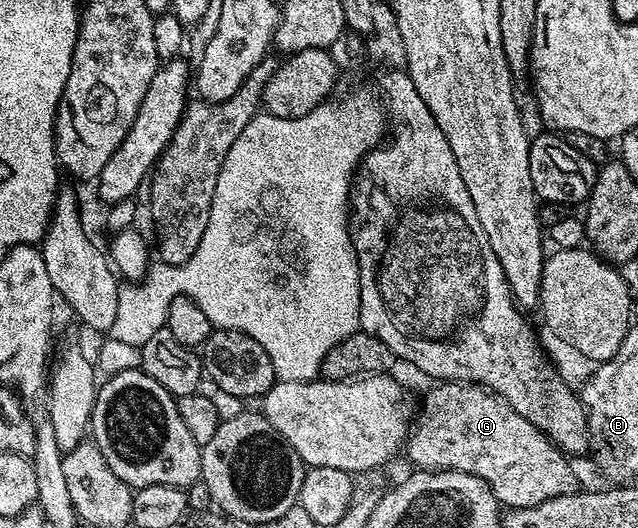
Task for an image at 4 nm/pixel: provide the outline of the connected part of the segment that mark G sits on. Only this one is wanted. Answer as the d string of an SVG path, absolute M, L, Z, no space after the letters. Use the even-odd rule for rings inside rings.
M437 382L432 385L434 388L425 396L425 401L420 401L419 411L415 416L415 423L412 425L407 441L407 452L409 448L409 460L414 465L414 469L423 472L462 472L463 474L475 474L475 478L479 478L483 482L487 482L487 486L495 494L497 503L506 509L530 508L531 506L539 506L539 502L547 502L556 496L566 496L578 487L577 476L573 473L573 468L569 465L570 457L562 452L549 437L544 436L538 428L531 422L527 422L527 418L523 418L523 414L515 414L515 410L511 410L511 406L502 396L495 395L494 392L488 392L486 388L481 388L477 384L459 384L456 382Z

